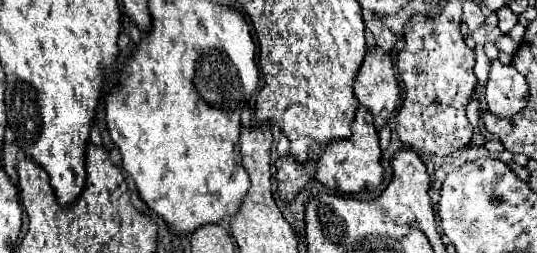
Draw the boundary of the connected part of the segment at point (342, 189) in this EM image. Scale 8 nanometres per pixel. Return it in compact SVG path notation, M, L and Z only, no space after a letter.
M357 106L355 120L353 120L353 134L345 140L333 140L325 146L323 156L317 162L317 174L315 178L329 186L331 190L337 190L339 194L355 194L363 188L373 190L383 180L383 166L381 166L381 148L379 148L379 134L373 126L371 112L365 106Z

